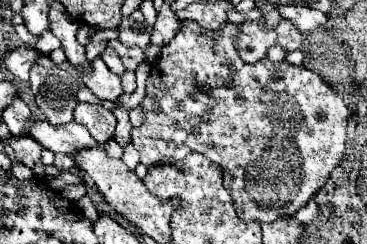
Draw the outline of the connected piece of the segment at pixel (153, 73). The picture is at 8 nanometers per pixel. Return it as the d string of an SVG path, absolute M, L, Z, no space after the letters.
M186 20L186 22L180 24L180 30L176 32L176 36L162 48L160 60L150 64L152 70L150 70L150 78L146 82L146 98L140 104L146 110L146 120L140 128L132 130L132 144L140 152L140 162L146 168L158 166L158 164L164 164L164 162L170 162L170 160L180 160L188 152L204 154L208 160L216 162L222 168L224 174L230 174L228 184L230 184L232 198L234 198L234 204L236 204L240 218L256 220L256 222L272 222L276 218L284 218L288 214L298 212L312 198L312 194L322 188L322 184L328 180L334 166L342 160L344 148L346 148L346 126L348 126L350 110L344 104L342 96L332 86L328 86L316 72L312 72L304 66L294 66L294 64L288 64L288 62L270 62L270 60L246 64L238 56L238 50L234 50L236 44L238 44L236 38L240 38L240 24L234 24L234 22L226 22L218 30L206 30L200 24L196 24L194 20Z

